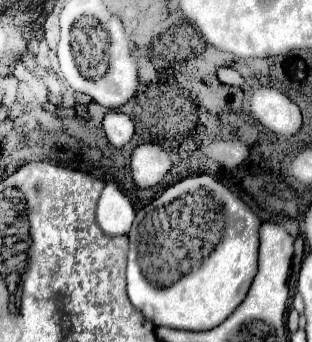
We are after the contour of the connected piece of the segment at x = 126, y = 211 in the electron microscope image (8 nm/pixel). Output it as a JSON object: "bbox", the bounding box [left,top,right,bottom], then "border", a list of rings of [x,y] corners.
{"bbox":[96,182,134,236],"border":[[[108,182],[102,190],[96,210],[96,222],[108,236],[128,234],[134,222],[134,206],[116,182]]]}

